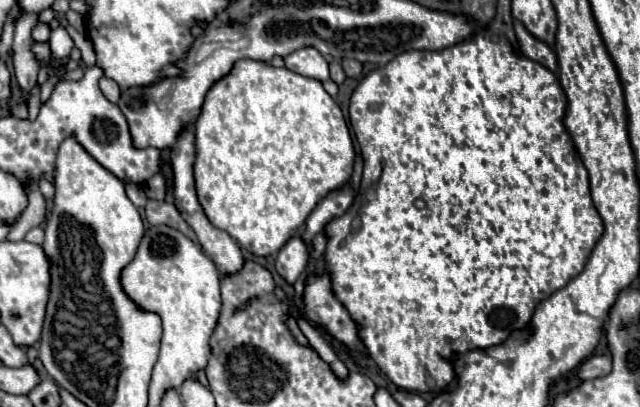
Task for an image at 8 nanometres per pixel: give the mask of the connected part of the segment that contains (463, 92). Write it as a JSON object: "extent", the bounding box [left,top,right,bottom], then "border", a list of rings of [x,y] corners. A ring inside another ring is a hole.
{"extent":[325,23,603,391],"border":[[[489,23],[469,39],[441,51],[401,53],[393,61],[389,61],[383,71],[379,67],[365,75],[351,95],[349,117],[355,137],[361,145],[365,167],[355,203],[341,217],[331,219],[325,227],[325,263],[331,279],[331,289],[355,321],[359,339],[367,347],[369,355],[397,387],[409,391],[441,391],[455,377],[453,365],[447,361],[449,353],[465,353],[469,349],[499,345],[507,337],[507,331],[523,329],[529,323],[539,301],[565,287],[571,277],[581,273],[595,243],[603,235],[603,221],[589,195],[587,169],[571,141],[571,135],[561,123],[567,103],[559,79],[541,63],[523,59],[513,49],[513,45],[517,43],[511,31],[499,29],[499,33],[491,35],[491,27],[493,25]]]}

